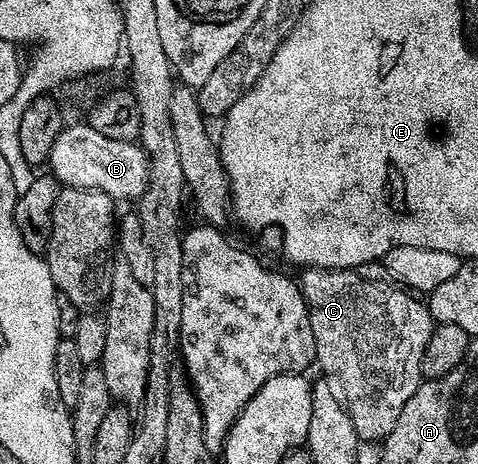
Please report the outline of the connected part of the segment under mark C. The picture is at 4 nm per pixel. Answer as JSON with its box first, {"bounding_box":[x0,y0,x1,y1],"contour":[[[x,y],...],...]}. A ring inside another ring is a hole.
{"bounding_box":[300,268,435,441],"contour":[[[306,268],[300,274],[315,338],[316,363],[321,363],[330,376],[326,377],[339,389],[358,441],[384,441],[395,430],[407,398],[423,383],[421,363],[435,327],[432,314],[406,289],[367,282],[355,270]]]}

